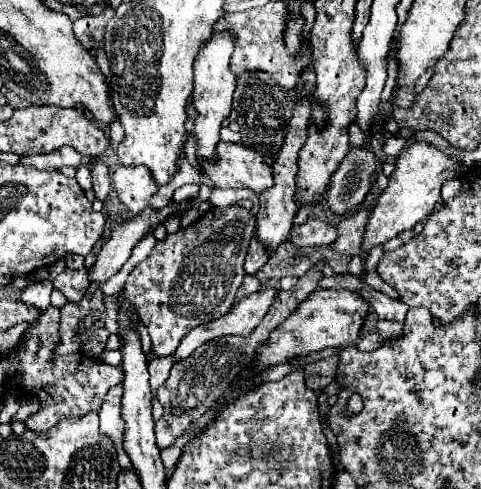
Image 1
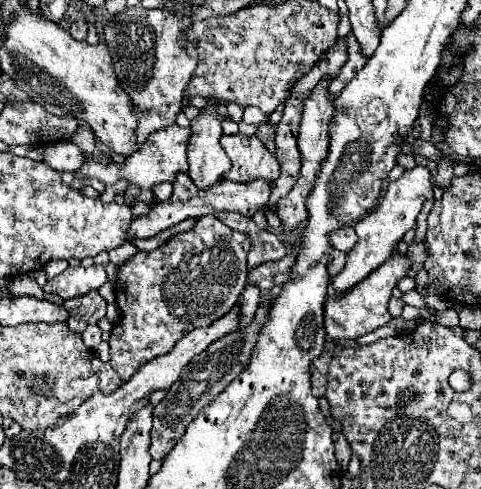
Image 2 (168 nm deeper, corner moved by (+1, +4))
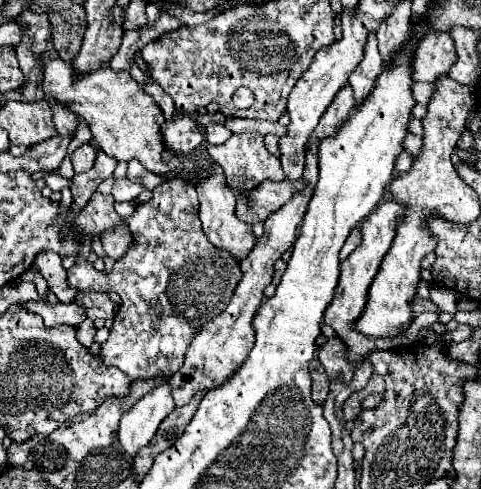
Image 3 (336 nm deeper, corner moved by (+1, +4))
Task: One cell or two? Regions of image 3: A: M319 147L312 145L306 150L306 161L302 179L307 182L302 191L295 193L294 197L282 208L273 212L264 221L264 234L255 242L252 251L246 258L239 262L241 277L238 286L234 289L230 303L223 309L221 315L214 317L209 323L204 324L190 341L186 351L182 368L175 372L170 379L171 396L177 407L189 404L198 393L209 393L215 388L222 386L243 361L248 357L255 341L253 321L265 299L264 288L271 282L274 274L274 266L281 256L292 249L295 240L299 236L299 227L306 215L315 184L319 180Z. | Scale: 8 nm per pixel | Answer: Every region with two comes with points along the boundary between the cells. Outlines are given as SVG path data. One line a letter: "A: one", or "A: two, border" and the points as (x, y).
A: one

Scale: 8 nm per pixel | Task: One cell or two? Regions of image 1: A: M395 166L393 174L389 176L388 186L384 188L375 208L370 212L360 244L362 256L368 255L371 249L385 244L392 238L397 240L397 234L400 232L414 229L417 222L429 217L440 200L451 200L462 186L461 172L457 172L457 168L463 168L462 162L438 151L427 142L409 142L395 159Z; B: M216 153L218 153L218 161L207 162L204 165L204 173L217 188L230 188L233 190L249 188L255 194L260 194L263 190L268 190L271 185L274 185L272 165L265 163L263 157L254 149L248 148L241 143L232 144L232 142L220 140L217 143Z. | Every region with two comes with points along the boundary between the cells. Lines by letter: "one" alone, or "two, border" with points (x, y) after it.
A: two, border (460, 177), (451, 178), (441, 186), (441, 199)
B: one

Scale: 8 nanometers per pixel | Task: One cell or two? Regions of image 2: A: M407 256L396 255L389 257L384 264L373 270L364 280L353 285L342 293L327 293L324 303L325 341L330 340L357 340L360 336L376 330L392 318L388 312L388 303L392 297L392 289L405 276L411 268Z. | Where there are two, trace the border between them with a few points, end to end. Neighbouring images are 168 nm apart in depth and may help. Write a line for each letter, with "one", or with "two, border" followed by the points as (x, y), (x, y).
A: one

